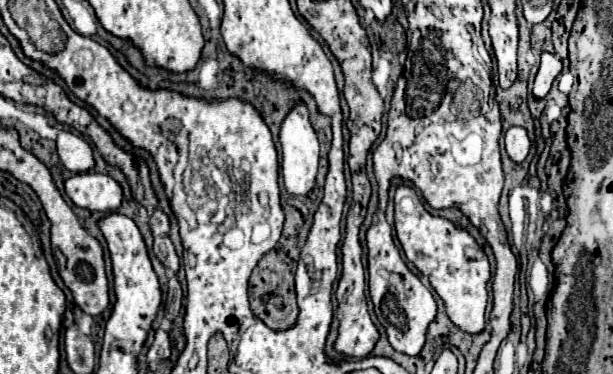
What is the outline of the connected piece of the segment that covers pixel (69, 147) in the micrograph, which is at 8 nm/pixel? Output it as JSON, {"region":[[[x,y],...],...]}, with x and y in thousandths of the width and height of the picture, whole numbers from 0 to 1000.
{"region":[[[104,353],[91,369],[91,401],[114,460],[140,460],[153,444],[147,385],[117,353]]]}

